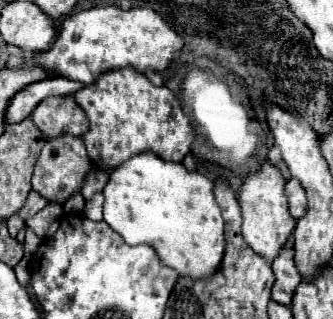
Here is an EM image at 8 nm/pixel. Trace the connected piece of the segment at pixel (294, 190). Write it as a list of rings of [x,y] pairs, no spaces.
[[[290,178],[286,184],[286,196],[288,196],[288,208],[292,218],[302,218],[302,214],[306,212],[306,194],[302,184],[296,178]]]

